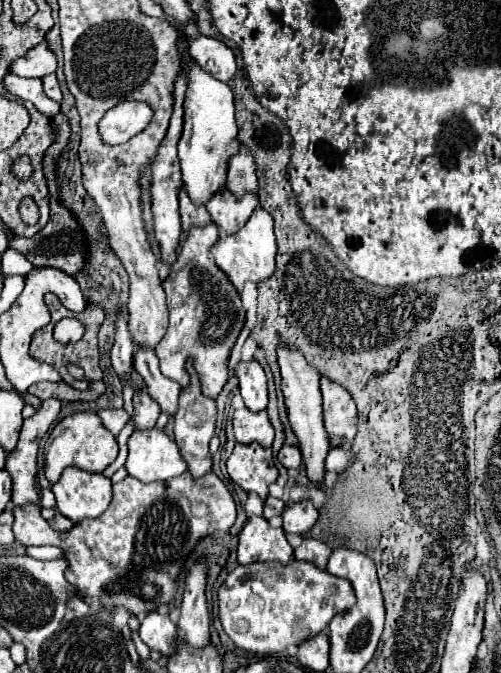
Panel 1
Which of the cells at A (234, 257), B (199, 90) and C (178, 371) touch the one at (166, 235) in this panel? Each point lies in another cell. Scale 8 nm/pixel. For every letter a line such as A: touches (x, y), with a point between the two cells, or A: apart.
A: apart
B: touches (182, 127)
C: touches (176, 255)

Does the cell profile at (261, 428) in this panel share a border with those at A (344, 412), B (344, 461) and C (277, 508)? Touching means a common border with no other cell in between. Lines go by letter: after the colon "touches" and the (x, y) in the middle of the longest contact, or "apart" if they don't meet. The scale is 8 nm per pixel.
A: apart
B: apart
C: apart

